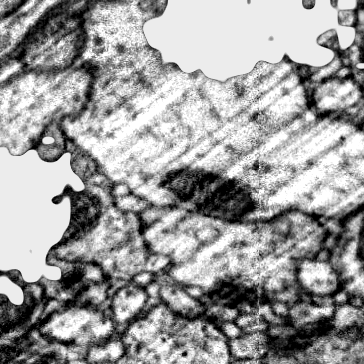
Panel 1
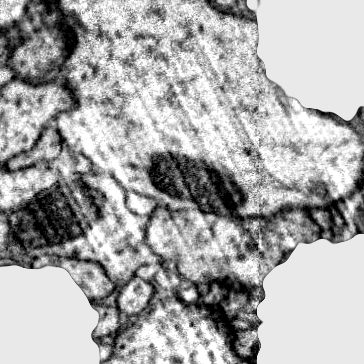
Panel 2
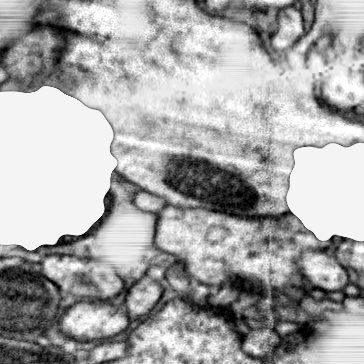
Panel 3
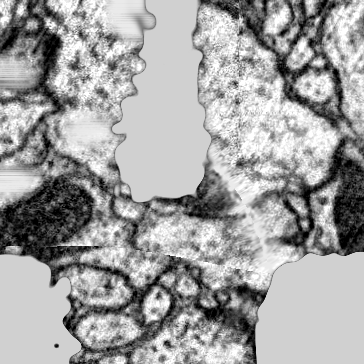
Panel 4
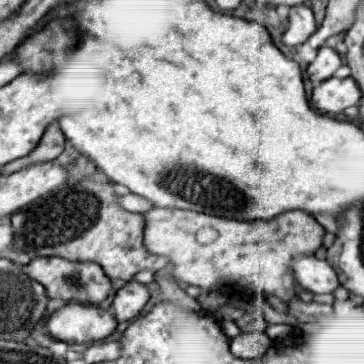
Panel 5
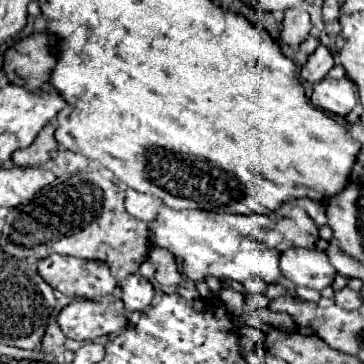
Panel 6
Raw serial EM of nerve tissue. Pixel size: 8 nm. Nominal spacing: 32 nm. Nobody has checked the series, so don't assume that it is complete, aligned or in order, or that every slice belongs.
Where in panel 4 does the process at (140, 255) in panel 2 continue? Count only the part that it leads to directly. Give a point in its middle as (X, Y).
(73, 221)

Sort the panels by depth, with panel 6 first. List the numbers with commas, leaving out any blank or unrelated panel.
6, 4, 2, 3, 5, 1

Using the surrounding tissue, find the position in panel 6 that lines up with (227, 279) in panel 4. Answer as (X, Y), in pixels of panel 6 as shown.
(207, 269)

